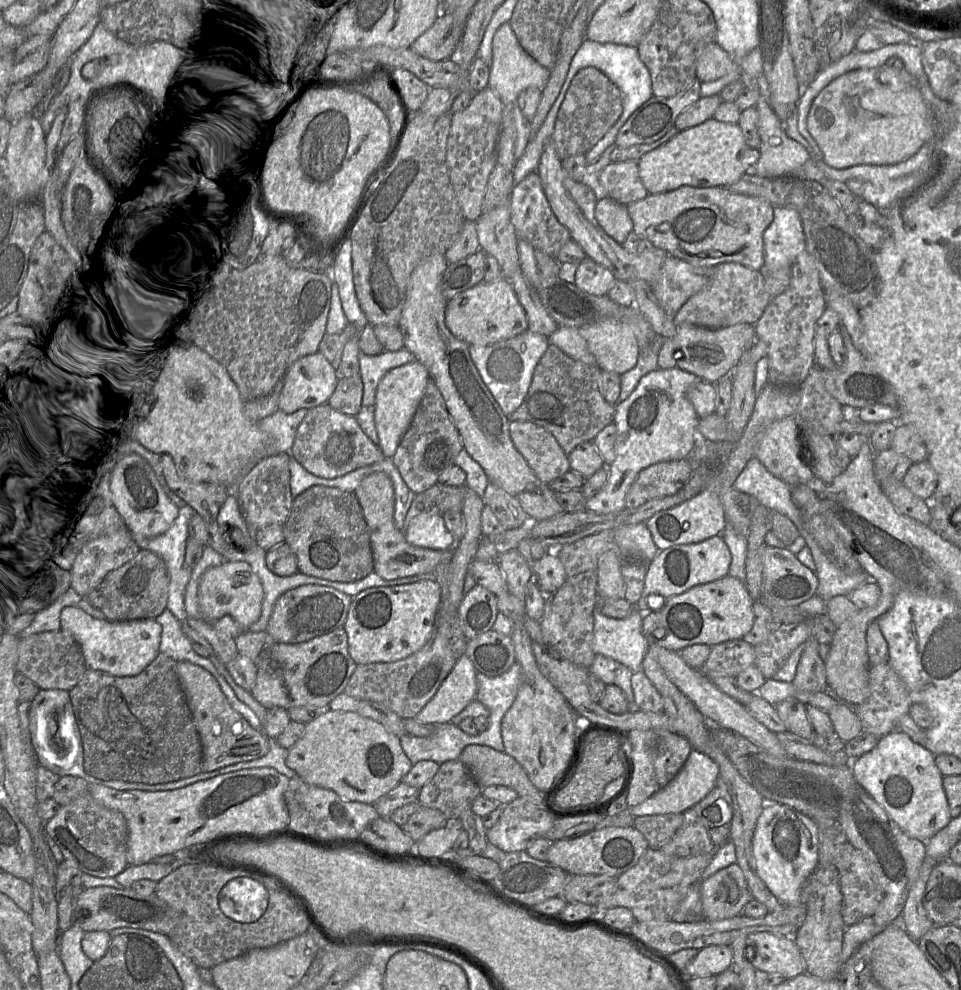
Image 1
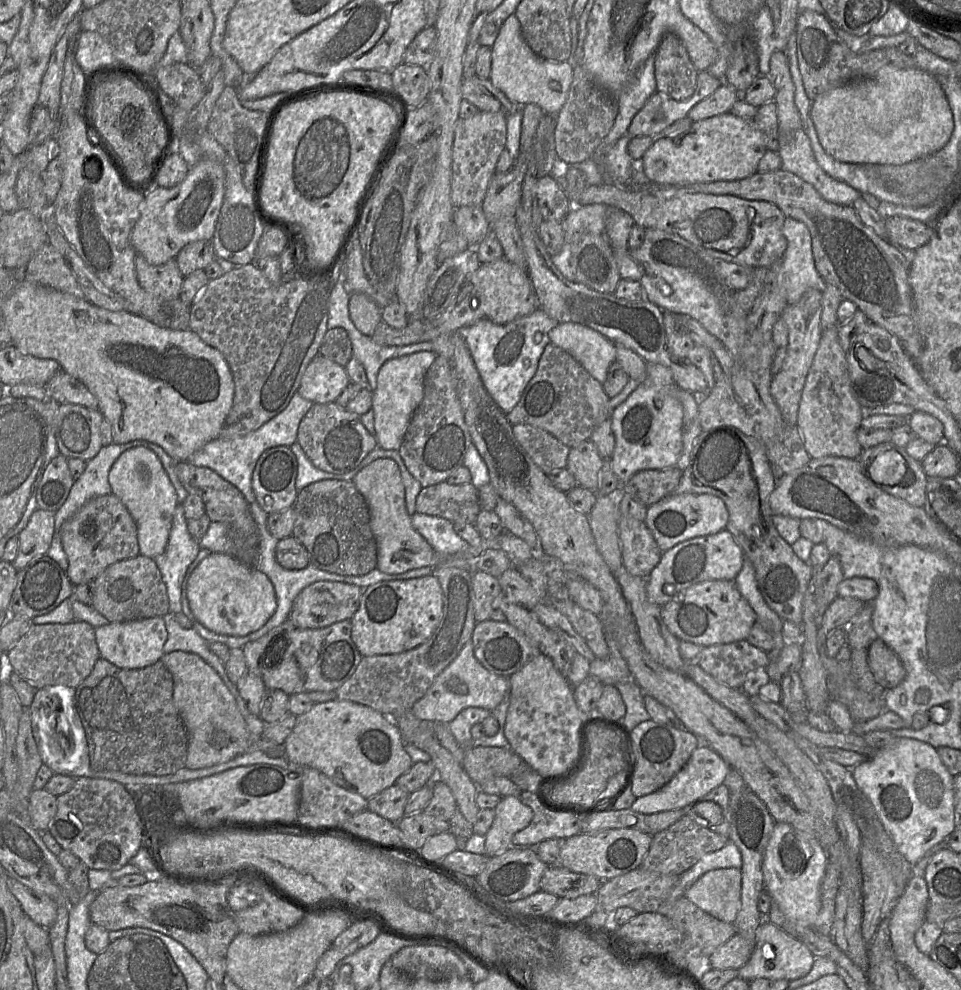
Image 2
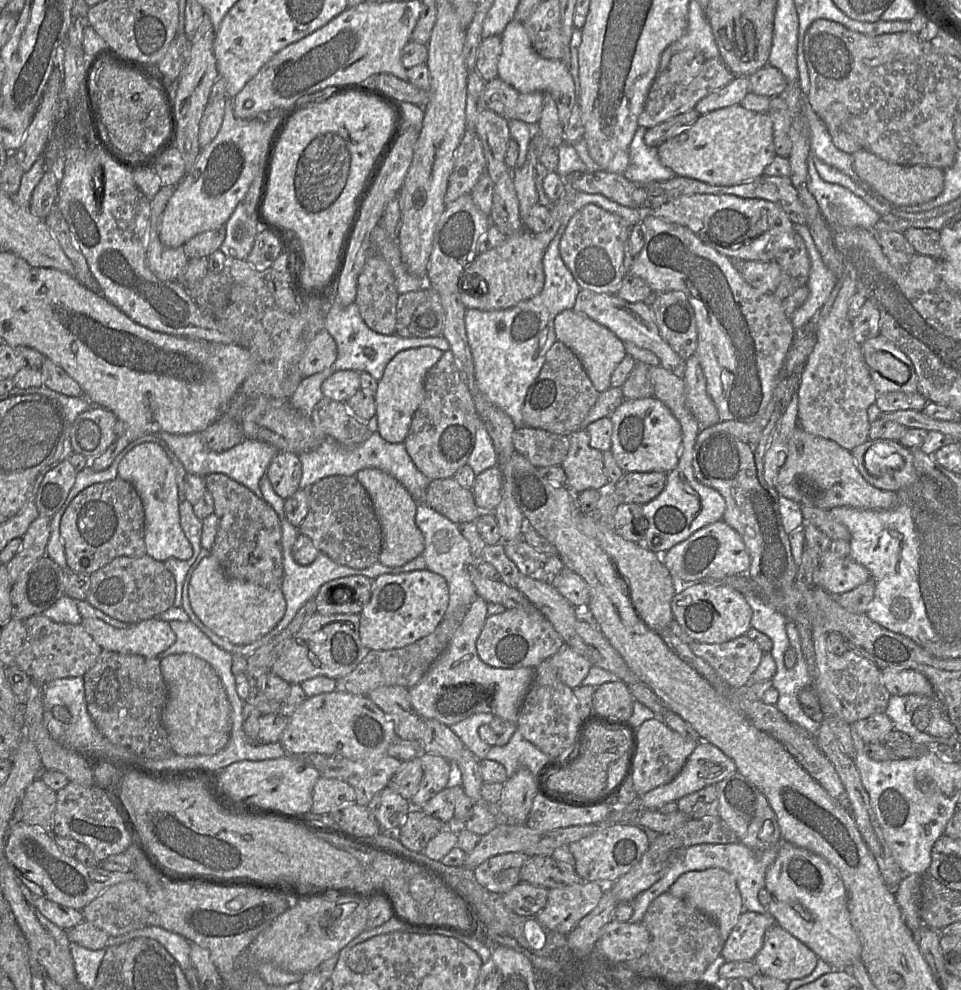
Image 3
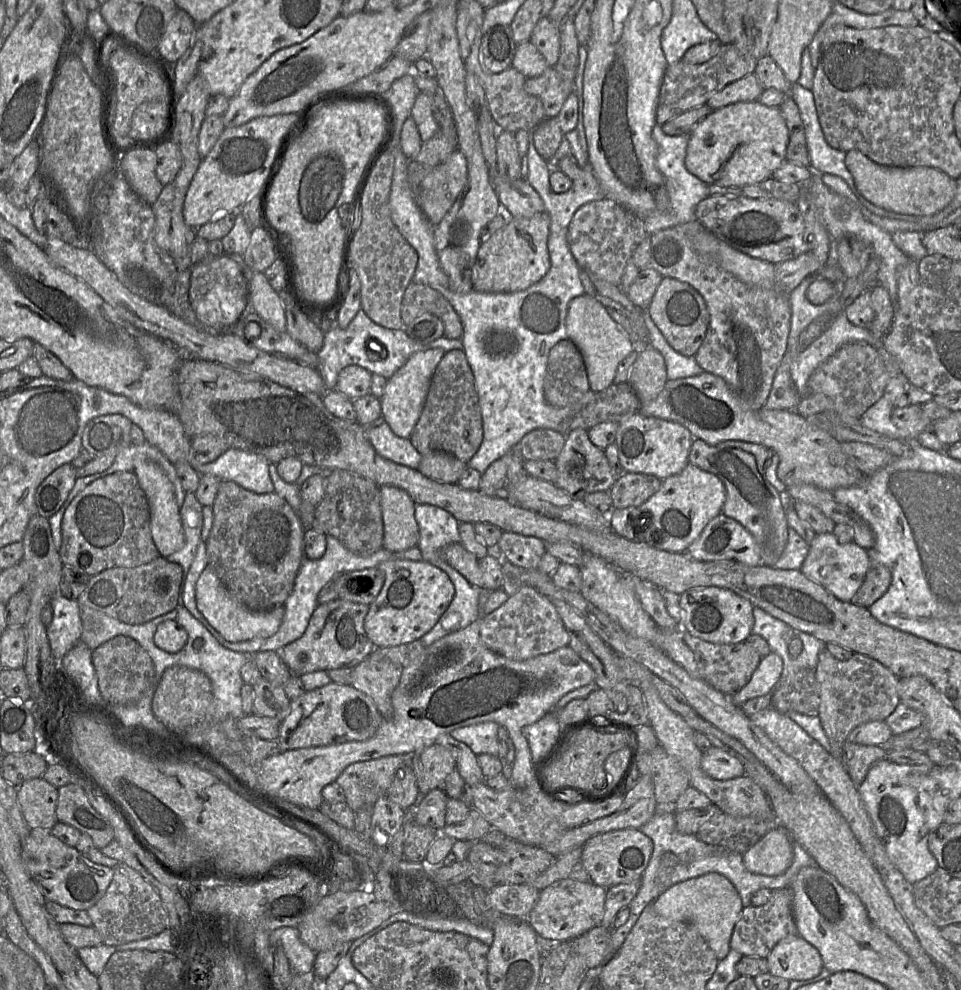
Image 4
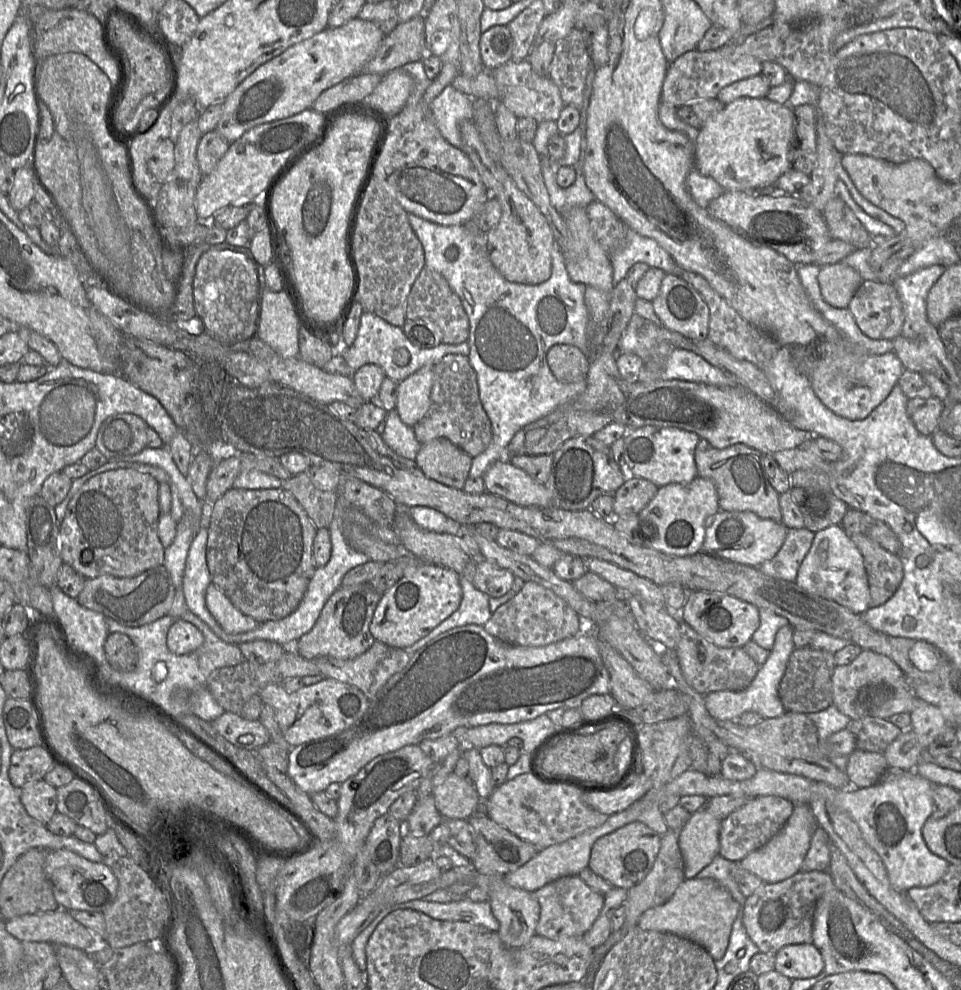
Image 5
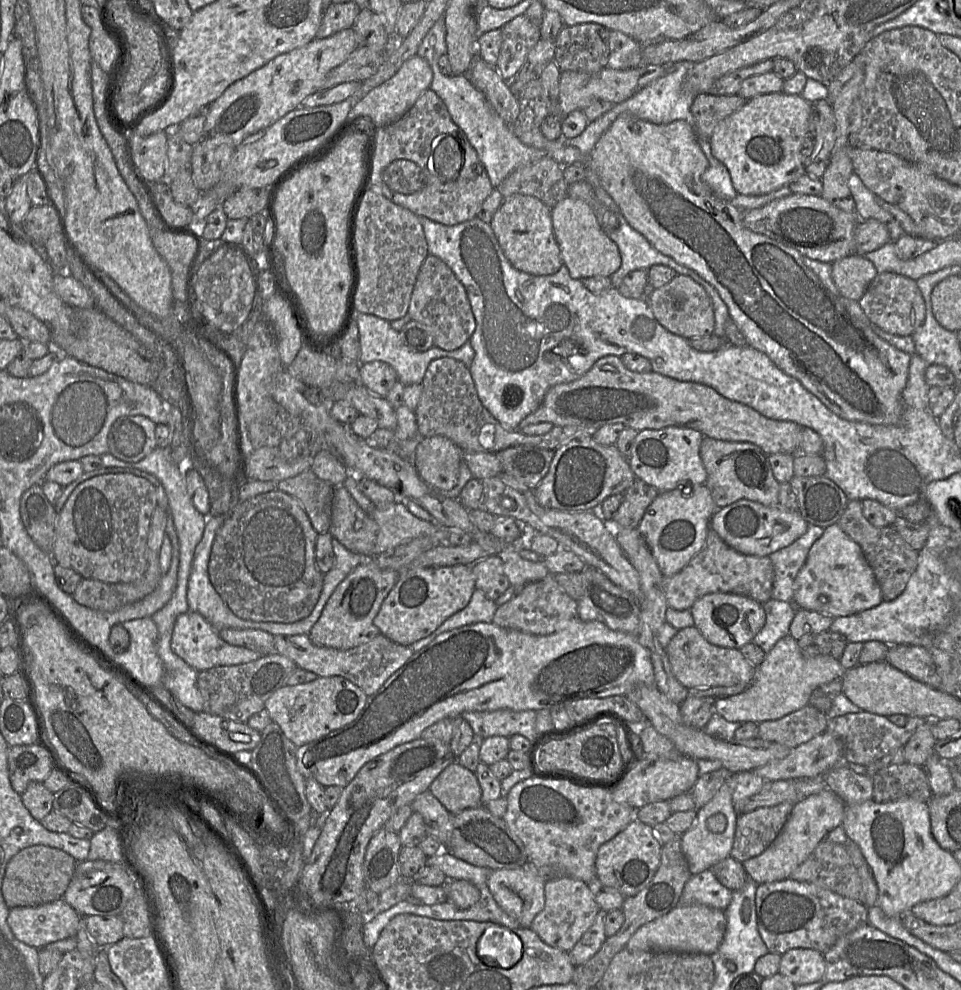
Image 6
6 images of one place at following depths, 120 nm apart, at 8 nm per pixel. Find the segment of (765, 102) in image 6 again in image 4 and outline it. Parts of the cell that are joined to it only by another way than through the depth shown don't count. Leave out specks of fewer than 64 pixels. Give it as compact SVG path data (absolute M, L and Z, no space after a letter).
M757 100L750 102L736 102L717 110L713 110L704 119L702 119L698 124L696 124L692 130L689 132L689 141L686 149L685 156L685 167L694 176L707 183L708 185L718 185L721 187L736 187L744 186L749 184L754 184L771 178L773 172L778 169L786 161L786 149L788 144L788 128L786 122L778 107L768 107Z

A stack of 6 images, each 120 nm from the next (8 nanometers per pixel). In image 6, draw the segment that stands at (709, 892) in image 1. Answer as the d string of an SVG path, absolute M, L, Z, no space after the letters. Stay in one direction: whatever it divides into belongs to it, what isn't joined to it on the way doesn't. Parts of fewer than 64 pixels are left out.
M698 903L677 905L667 914L642 925L628 940L625 948L631 951L702 953L710 956L723 941L726 925L724 910Z

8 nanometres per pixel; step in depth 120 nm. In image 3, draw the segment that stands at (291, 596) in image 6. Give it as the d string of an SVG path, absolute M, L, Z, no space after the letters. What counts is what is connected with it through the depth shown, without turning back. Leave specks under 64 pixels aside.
M211 473L204 477L204 481L206 485L206 490L208 490L212 494L213 501L214 501L214 514L218 519L218 531L216 534L214 545L211 549L211 554L213 554L217 558L223 572L230 578L236 578L236 579L248 581L268 589L281 589L281 584L284 576L283 557L282 557L282 549L281 549L282 534L281 534L281 522L276 511L263 498L257 497L246 486L238 483L237 481L231 479L225 474Z

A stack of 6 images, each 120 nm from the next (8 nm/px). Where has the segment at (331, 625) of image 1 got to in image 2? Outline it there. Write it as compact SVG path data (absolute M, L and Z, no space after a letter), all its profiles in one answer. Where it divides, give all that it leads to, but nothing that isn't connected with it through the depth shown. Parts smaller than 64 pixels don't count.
M319 581L305 587L295 598L288 619L297 629L320 629L350 620L359 608L363 589L346 583Z

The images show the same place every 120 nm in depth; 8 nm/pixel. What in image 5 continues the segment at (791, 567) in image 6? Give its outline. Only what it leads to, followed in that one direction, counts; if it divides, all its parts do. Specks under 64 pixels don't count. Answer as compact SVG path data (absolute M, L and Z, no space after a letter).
M806 527L788 528L785 542L778 553L759 566L768 576L796 582L799 568L809 552L815 533Z

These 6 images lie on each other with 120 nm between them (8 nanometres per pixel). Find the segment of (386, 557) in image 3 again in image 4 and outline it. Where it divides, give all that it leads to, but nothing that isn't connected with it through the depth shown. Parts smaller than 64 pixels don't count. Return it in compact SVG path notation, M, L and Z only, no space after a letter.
M390 485L380 487L380 503L384 525L383 547L397 553L416 547L419 528L415 519L415 503L402 489Z

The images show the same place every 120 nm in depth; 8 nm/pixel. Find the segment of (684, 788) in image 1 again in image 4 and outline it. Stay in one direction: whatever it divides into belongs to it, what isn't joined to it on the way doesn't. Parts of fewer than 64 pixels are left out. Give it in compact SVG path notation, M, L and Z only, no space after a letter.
M713 745L703 752L701 767L708 776L720 781L745 775L744 765L737 757Z

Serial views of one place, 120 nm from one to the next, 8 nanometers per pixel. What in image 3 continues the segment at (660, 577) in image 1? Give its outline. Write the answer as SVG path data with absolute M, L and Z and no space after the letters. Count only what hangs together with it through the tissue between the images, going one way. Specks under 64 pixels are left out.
M723 519L697 530L689 538L673 546L664 553L662 561L678 584L678 590L687 584L721 580L748 573L751 564L751 558L742 537Z

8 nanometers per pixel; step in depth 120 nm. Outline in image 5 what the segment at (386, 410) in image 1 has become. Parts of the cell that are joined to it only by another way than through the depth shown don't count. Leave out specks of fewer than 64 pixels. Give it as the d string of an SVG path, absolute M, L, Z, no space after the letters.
M425 365L397 384L395 410L402 422L413 427L430 405L434 365Z

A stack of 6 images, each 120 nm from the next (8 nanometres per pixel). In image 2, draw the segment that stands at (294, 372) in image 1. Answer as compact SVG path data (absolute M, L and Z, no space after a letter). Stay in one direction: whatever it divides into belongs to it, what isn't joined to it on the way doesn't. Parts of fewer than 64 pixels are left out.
M318 354L309 363L297 393L314 404L335 402L350 384L345 368Z

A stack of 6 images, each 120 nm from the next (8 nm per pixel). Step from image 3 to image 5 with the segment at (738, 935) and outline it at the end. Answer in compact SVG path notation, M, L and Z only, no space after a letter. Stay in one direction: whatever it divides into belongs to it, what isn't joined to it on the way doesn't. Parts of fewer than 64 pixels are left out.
M799 871L794 876L774 884L763 885L745 900L742 920L749 938L759 952L776 954L790 944L813 943L813 916L823 893L837 889L827 871Z

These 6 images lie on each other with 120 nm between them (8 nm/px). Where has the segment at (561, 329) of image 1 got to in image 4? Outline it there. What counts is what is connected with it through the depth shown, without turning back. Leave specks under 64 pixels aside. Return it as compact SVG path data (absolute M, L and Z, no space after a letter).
M585 293L570 301L565 327L567 339L578 347L583 356L590 389L597 393L607 389L614 382L619 363L633 351L633 343L610 317L605 307Z

